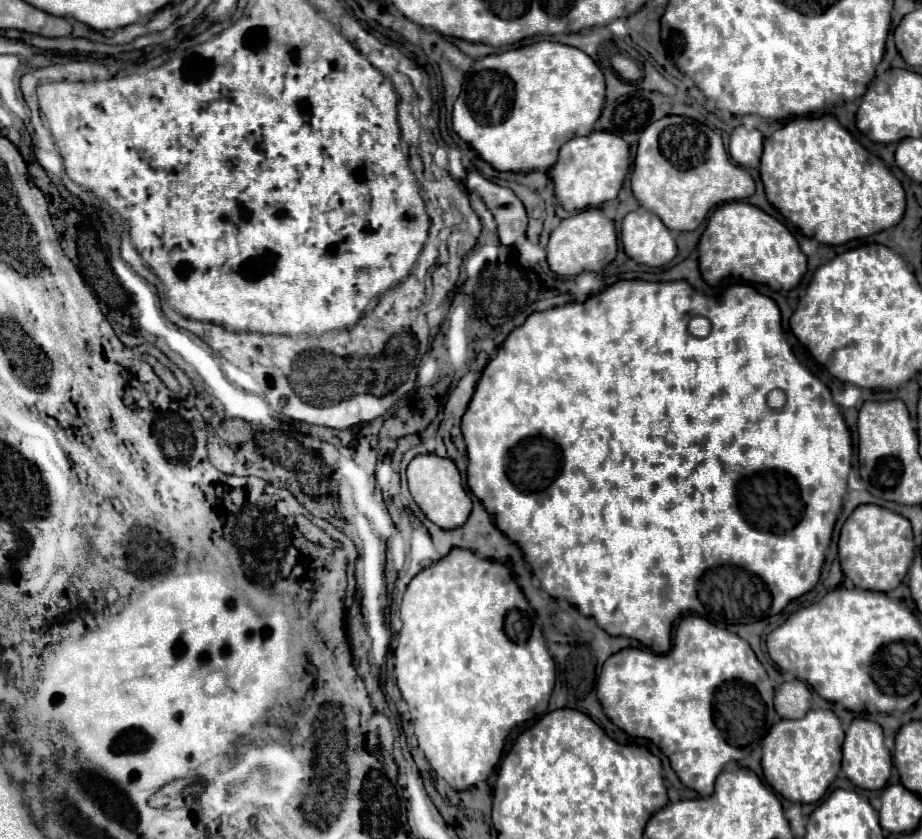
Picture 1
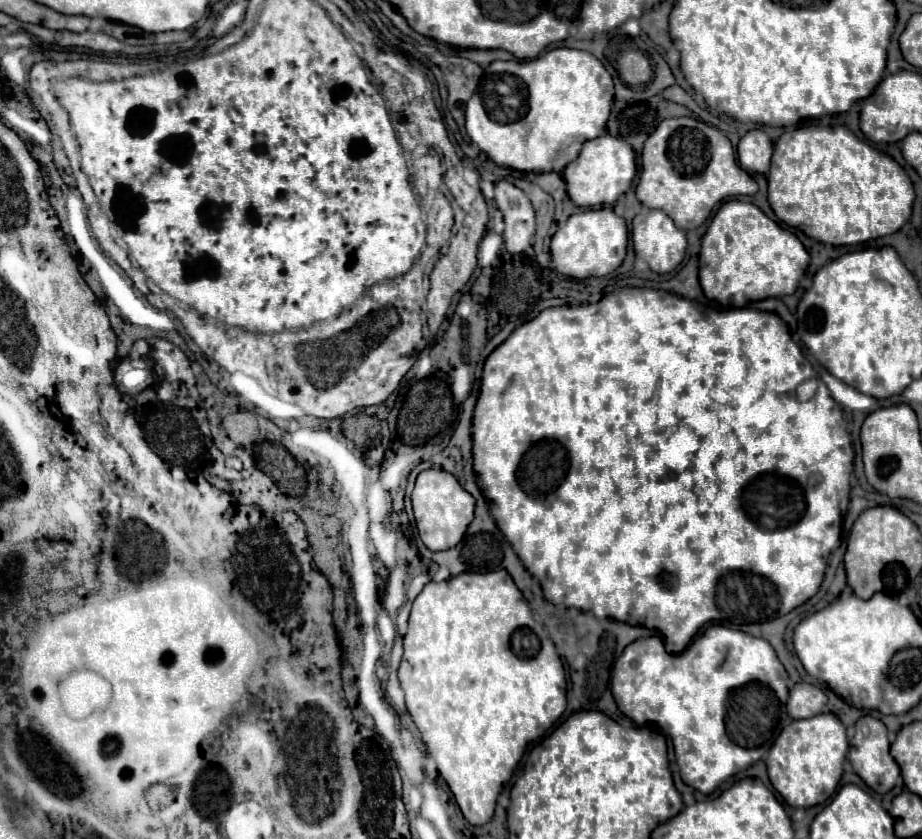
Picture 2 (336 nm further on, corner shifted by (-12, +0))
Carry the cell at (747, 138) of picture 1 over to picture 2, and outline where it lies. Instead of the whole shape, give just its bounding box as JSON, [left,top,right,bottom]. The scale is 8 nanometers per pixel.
[738,130,772,174]

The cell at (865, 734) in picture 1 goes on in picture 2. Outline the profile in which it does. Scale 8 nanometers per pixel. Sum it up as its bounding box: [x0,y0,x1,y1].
[848,716,900,792]

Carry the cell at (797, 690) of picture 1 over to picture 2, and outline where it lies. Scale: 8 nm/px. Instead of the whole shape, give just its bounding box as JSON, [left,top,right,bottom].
[788,682,826,718]

